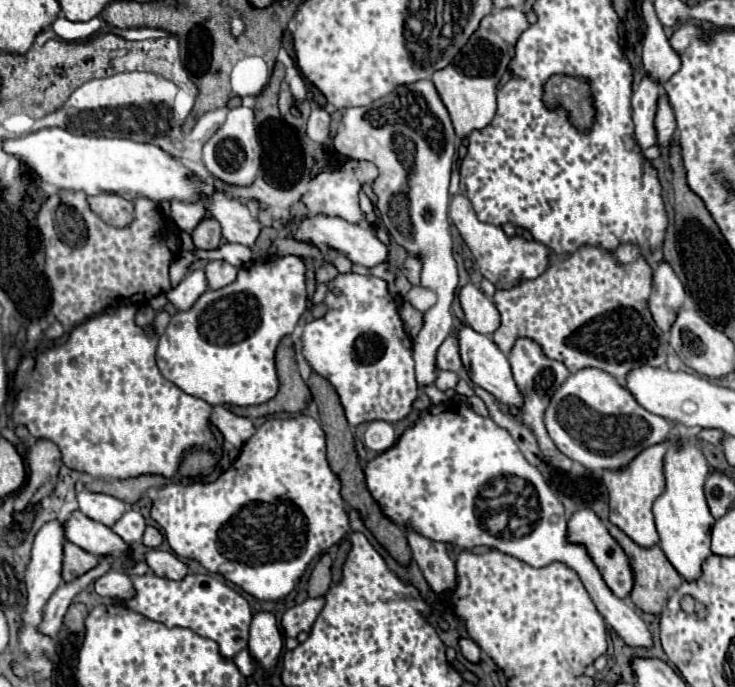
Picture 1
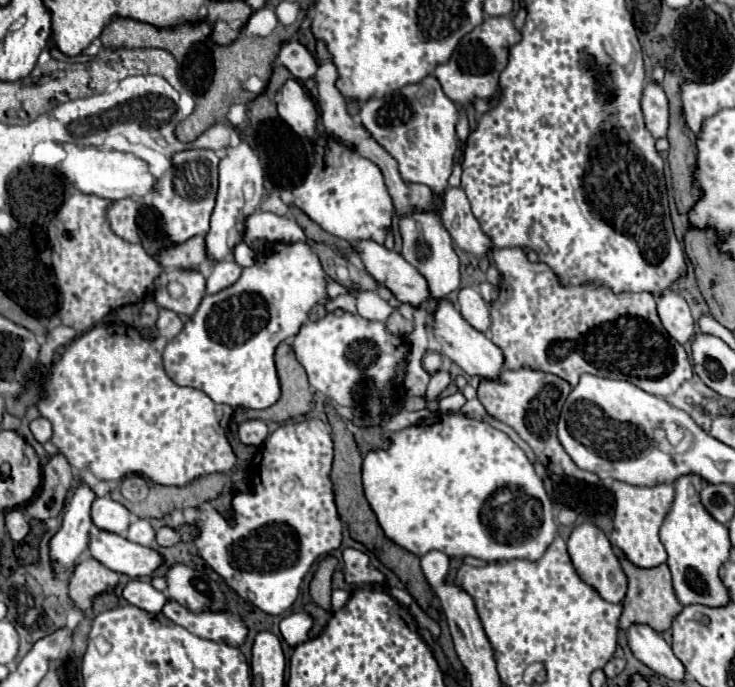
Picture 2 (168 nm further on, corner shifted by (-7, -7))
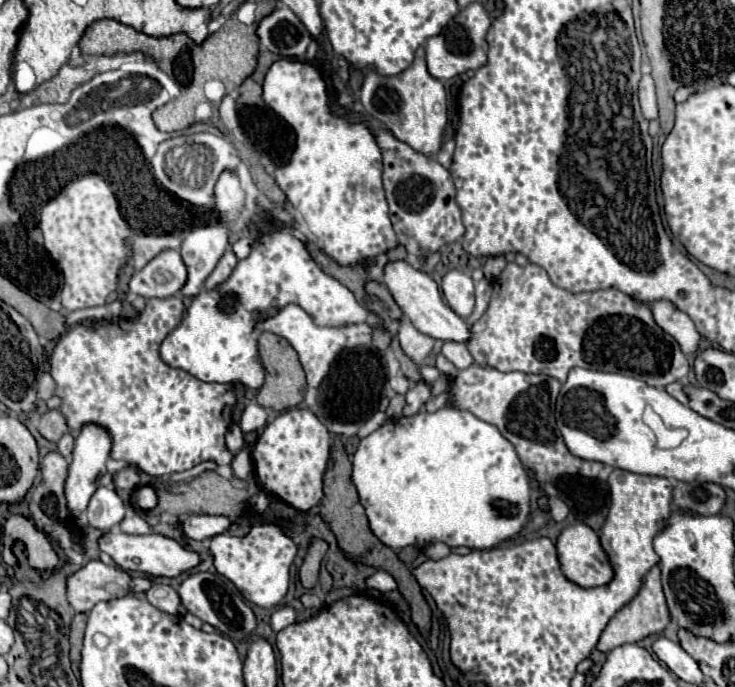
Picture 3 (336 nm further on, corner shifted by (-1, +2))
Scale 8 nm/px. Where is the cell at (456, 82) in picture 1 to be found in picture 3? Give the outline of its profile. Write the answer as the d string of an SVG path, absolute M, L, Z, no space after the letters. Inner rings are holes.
M479 2L463 8L453 20L449 20L449 24L437 36L431 36L427 40L425 52L427 52L429 74L439 80L449 80L457 74L463 74L467 70L475 70L475 68L483 66L487 62L485 34L489 30L489 26L491 26L491 18L487 16L485 8Z

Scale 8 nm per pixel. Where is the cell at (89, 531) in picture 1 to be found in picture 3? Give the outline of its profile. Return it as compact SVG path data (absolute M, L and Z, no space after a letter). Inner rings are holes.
M117 530L117 534L107 532L99 540L99 548L107 556L111 556L123 570L135 570L135 572L143 572L143 574L149 574L149 576L163 576L163 578L177 578L183 572L189 572L191 568L195 568L203 562L203 558L197 552L185 548L177 540L167 538L163 534L131 536L131 534L125 534L121 530Z

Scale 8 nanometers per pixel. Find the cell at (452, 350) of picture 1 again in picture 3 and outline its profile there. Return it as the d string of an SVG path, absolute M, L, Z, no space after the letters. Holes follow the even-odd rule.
M421 380L419 384L415 384L407 394L405 394L405 408L403 408L403 416L415 416L419 410L423 410L425 402L431 398L431 388Z

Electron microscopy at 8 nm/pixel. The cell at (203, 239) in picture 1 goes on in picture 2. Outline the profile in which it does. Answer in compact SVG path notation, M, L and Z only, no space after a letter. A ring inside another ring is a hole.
M193 237L191 241L185 241L183 245L171 245L157 253L157 261L165 269L187 269L187 267L199 267L201 263L209 261L205 237Z

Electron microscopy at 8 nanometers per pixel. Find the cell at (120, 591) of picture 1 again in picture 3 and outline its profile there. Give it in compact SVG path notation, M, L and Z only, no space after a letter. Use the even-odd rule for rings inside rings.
M153 584L145 596L155 608L159 608L167 614L183 616L187 612L185 606L181 604L181 598L177 596L177 590L169 584Z

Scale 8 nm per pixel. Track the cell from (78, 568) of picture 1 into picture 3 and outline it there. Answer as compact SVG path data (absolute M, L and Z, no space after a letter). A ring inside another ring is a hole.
M93 560L67 580L67 598L77 614L89 612L101 600L127 596L129 582L125 570Z

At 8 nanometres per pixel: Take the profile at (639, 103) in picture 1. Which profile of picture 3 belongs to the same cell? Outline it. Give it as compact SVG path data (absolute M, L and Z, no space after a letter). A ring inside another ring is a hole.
M645 74L639 82L639 102L641 102L641 112L647 120L657 118L657 98L655 98L655 84L649 74Z

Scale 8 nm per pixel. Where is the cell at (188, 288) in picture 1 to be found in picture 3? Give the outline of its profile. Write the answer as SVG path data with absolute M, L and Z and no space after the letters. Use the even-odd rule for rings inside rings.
M177 250L159 252L149 264L133 274L129 290L143 298L175 296L187 280L187 268Z

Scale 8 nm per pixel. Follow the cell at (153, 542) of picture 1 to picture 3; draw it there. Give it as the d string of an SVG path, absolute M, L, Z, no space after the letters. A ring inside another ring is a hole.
M193 514L193 516L187 516L187 520L183 520L181 528L183 528L185 536L189 536L193 540L209 540L217 534L227 532L231 524L233 524L233 520L227 516Z

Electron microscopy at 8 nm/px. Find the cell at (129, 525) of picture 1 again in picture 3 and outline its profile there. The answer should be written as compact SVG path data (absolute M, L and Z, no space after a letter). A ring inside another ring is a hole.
M129 512L129 514L123 518L121 530L123 530L125 534L149 534L149 532L151 532L149 524L147 524L137 512Z

